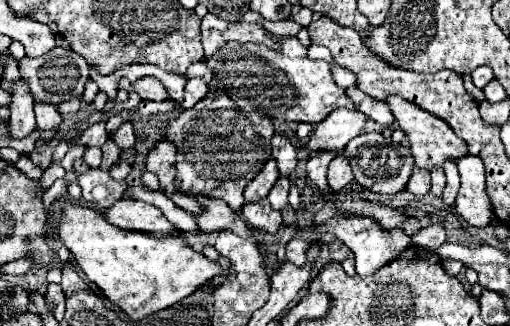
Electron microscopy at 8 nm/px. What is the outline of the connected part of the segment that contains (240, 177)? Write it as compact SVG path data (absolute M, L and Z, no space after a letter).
M209 92L193 108L183 110L165 128L159 130L161 138L175 144L177 174L175 186L191 196L207 196L225 200L235 212L245 204L245 186L261 172L271 156L273 124L259 112L241 110L227 94Z

